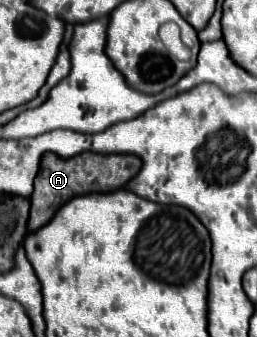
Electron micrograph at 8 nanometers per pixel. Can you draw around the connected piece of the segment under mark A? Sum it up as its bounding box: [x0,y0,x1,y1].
[28,153,142,233]

